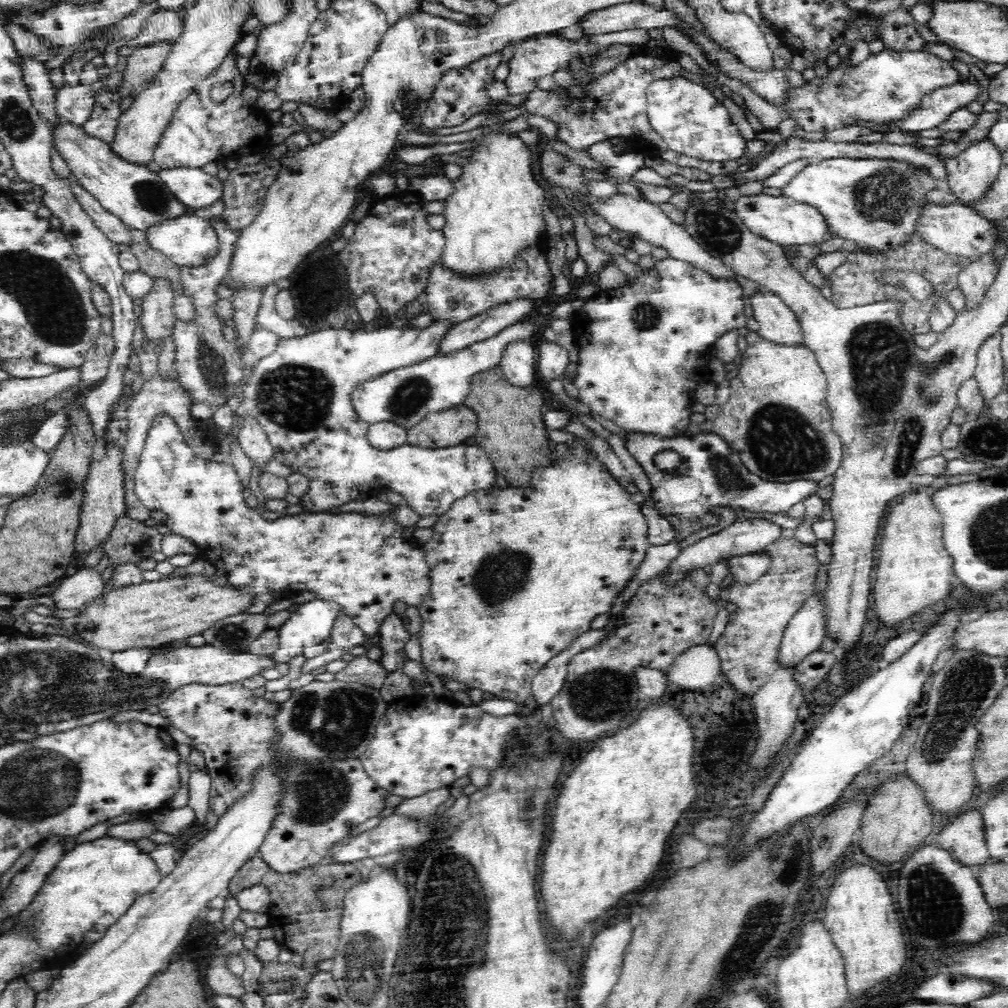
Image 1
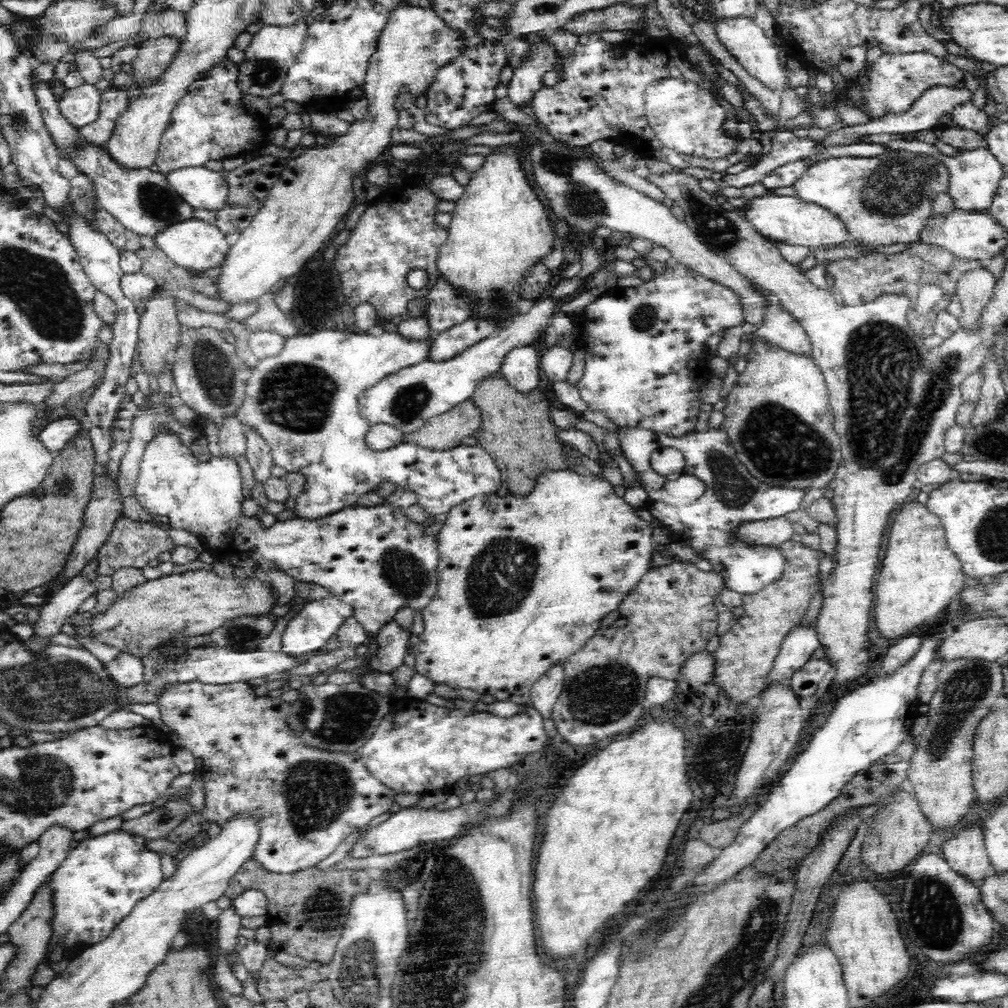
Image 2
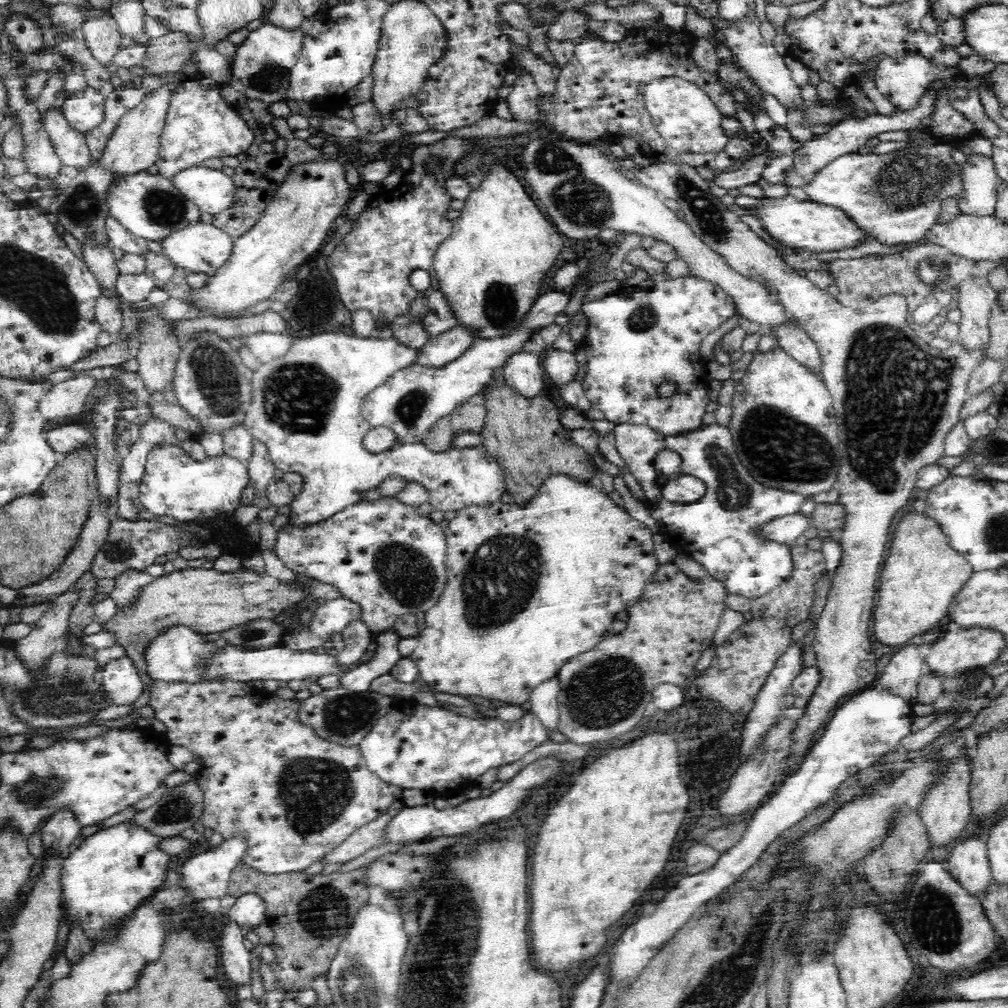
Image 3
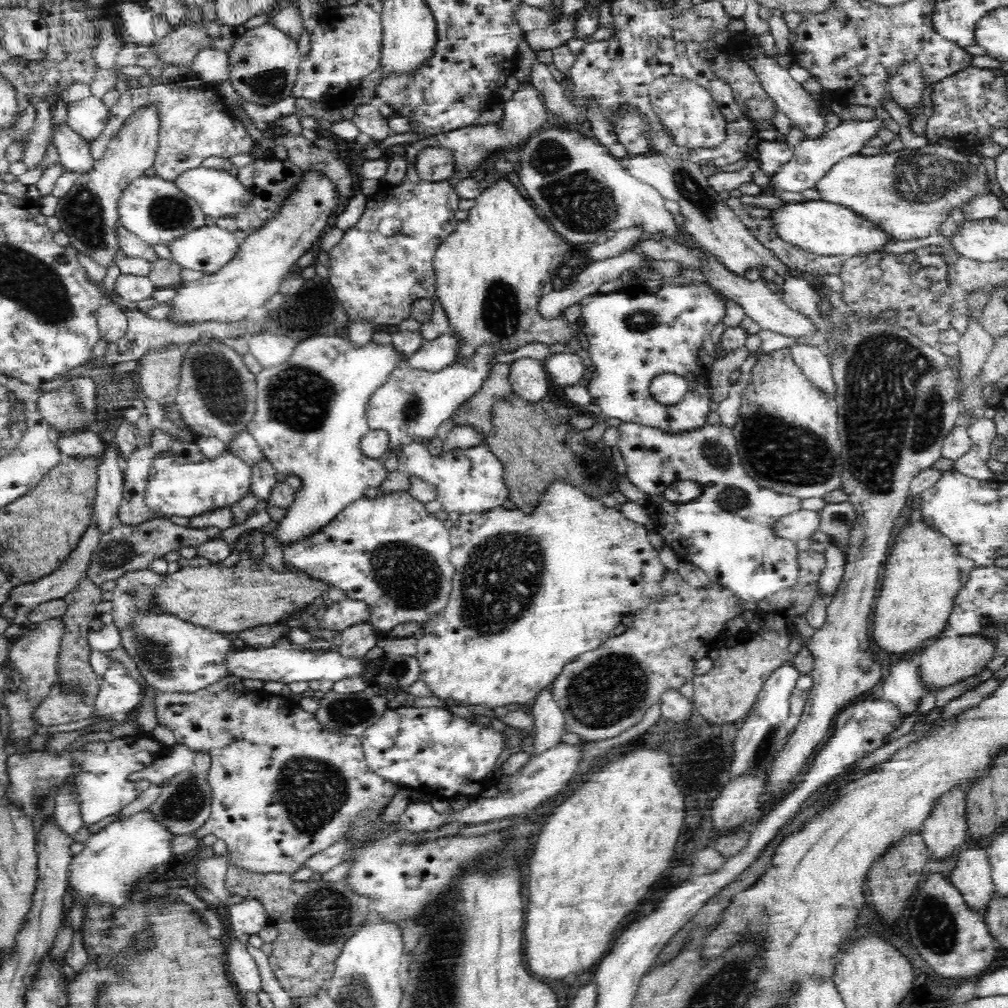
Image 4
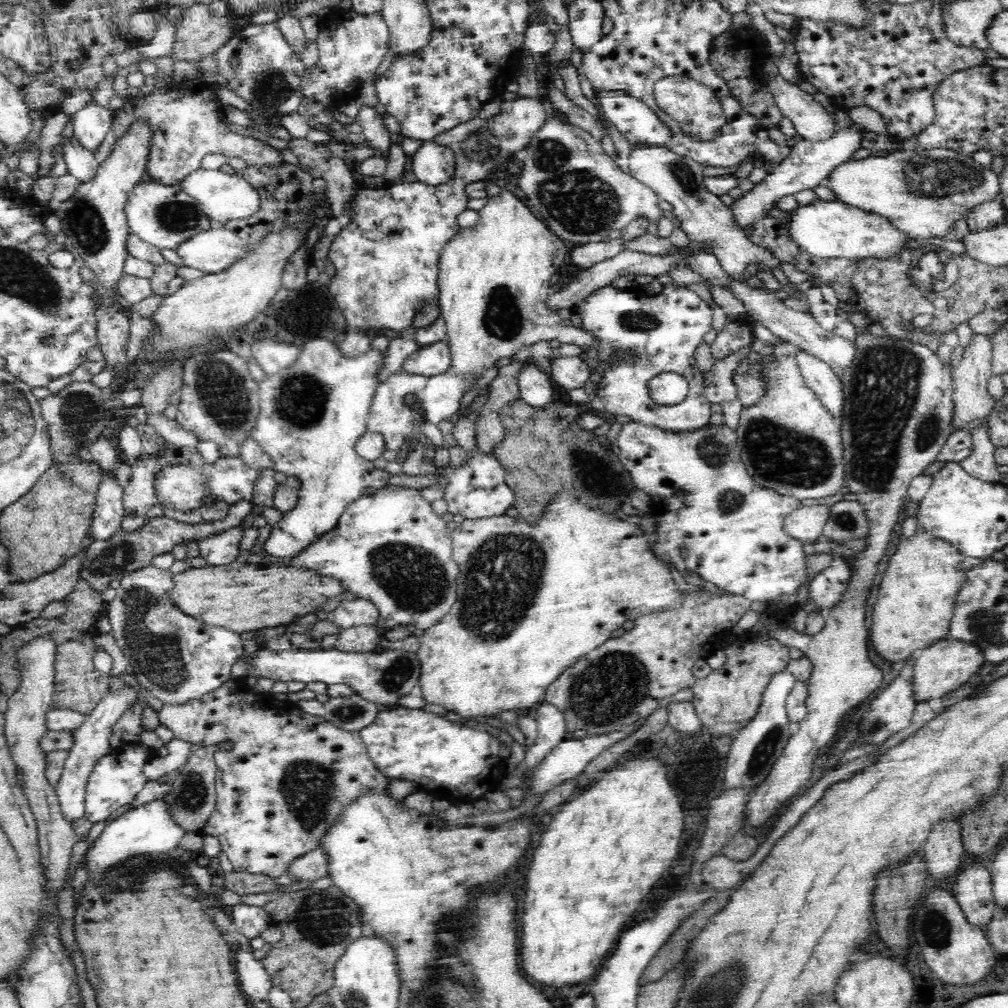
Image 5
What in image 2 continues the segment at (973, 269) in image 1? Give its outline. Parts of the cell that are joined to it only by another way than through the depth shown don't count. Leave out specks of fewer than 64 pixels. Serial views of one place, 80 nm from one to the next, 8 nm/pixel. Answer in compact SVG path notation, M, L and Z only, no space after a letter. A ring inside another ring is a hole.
M987 267L968 270L960 276L955 292L962 308L960 326L974 326L974 323L979 322L980 314L990 303L990 296L994 294L994 286L995 276Z

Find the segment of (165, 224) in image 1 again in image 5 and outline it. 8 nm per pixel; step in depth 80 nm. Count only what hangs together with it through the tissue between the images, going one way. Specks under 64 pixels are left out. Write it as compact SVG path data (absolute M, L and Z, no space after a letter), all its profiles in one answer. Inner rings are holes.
M225 226L218 230L200 231L179 244L178 254L184 264L202 270L206 274L216 274L226 270L231 263L244 258L252 244L238 237Z

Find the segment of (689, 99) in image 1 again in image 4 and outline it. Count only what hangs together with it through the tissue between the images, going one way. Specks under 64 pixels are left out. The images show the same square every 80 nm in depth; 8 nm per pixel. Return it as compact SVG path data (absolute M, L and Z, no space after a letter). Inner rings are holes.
M666 75L648 86L650 106L660 117L672 141L686 148L716 148L727 138L727 119L708 89L686 77Z

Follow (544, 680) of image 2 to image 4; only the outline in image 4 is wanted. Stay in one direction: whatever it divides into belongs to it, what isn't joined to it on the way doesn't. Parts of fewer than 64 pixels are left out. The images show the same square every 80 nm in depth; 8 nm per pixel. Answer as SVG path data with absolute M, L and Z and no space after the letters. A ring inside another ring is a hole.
M552 686L538 692L534 702L530 704L530 715L534 718L534 750L530 758L555 747L565 734L565 717L559 706L554 702Z

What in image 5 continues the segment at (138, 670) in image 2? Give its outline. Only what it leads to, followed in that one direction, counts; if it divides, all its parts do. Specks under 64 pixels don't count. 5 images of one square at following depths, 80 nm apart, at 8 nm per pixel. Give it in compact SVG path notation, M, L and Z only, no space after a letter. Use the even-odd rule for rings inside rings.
M122 676L122 681L125 682L124 688L120 692L109 692L104 694L93 712L90 712L85 718L82 726L78 727L72 734L74 745L69 749L63 772L61 774L58 787L56 788L59 800L59 812L62 812L63 820L71 824L72 821L78 821L85 814L84 797L86 790L87 775L90 774L93 762L107 752L107 747L113 744L116 736L112 732L112 726L116 721L130 708L130 704L138 702L136 692L133 688L133 682Z

